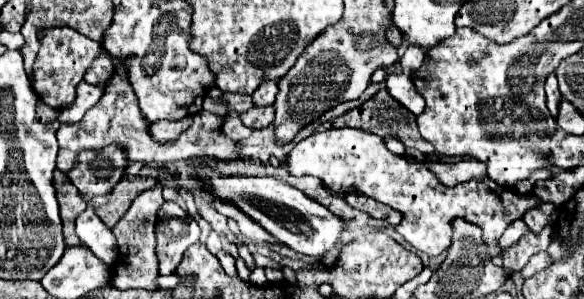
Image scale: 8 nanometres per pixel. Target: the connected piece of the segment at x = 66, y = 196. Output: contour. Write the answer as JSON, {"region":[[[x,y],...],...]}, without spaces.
{"region":[[[59,170],[53,172],[53,186],[57,192],[57,200],[59,200],[65,244],[67,246],[79,244],[79,238],[75,234],[75,218],[85,210],[85,200],[77,192],[77,188],[73,188],[73,184],[69,184],[69,178]]]}

